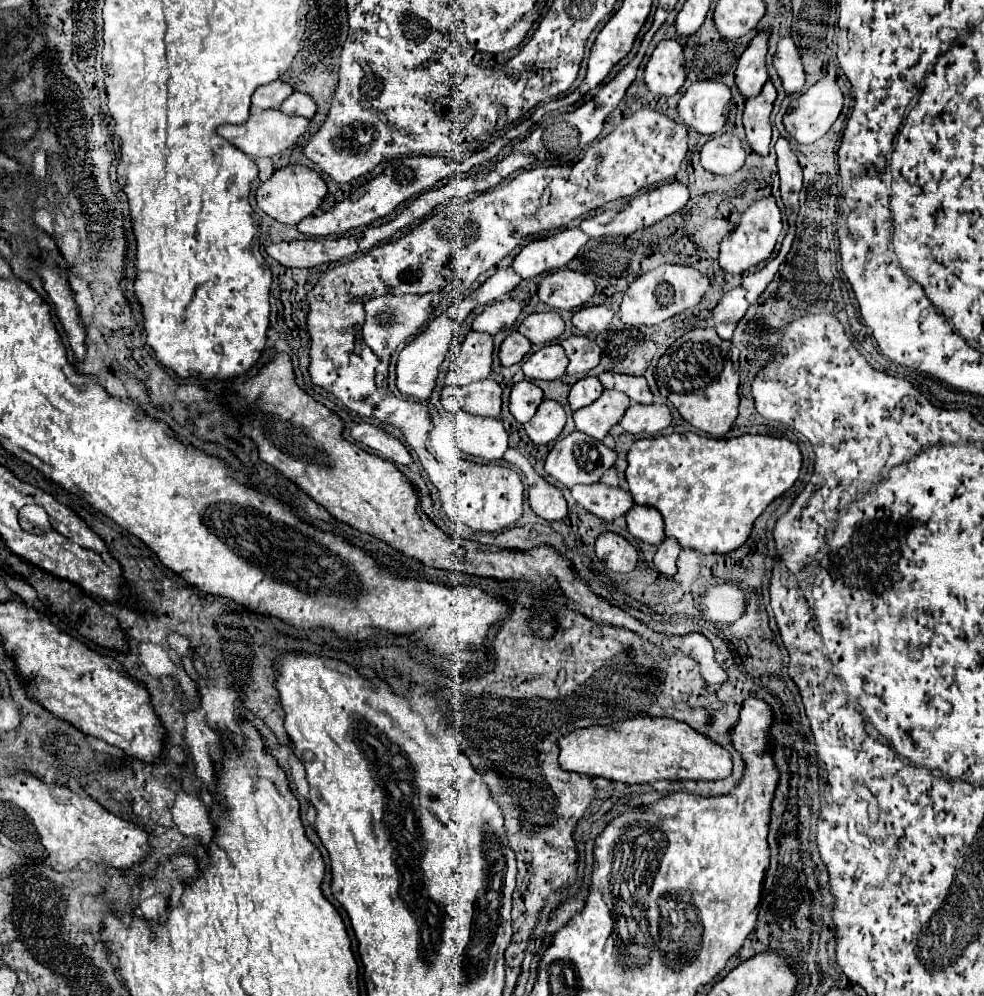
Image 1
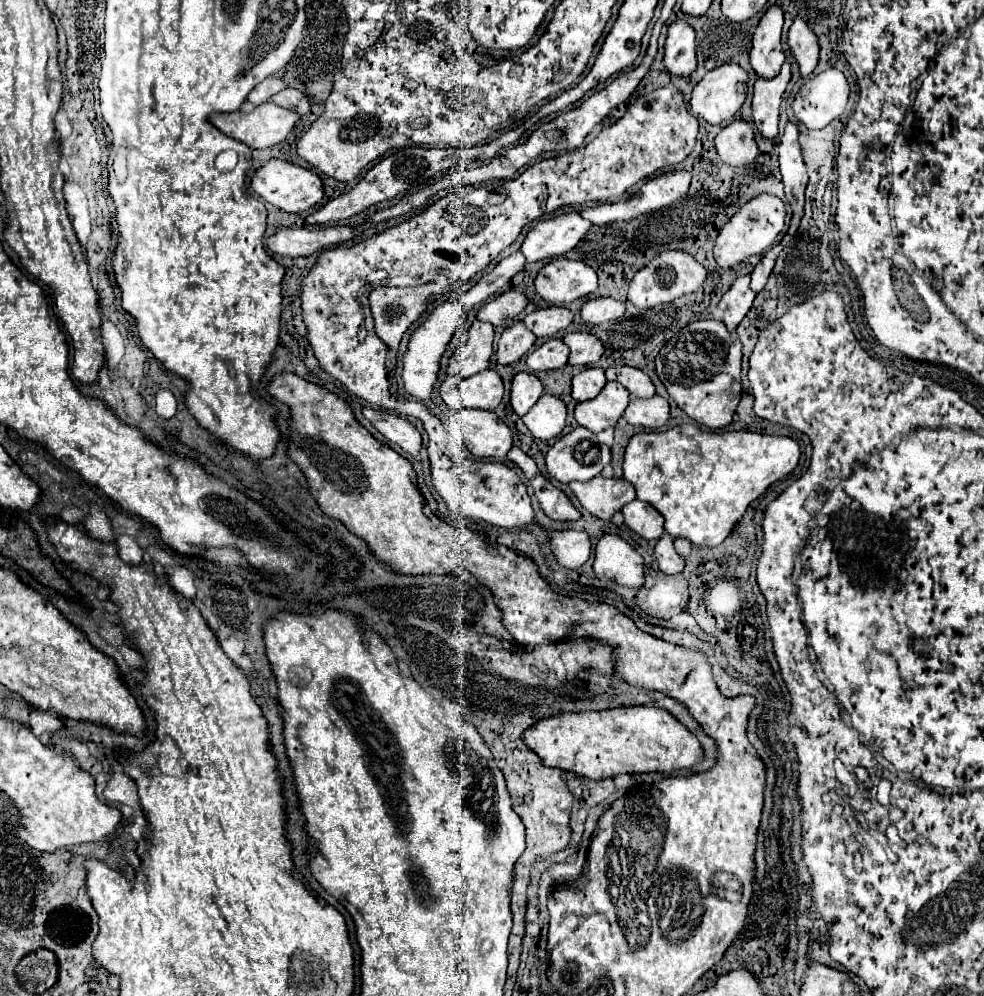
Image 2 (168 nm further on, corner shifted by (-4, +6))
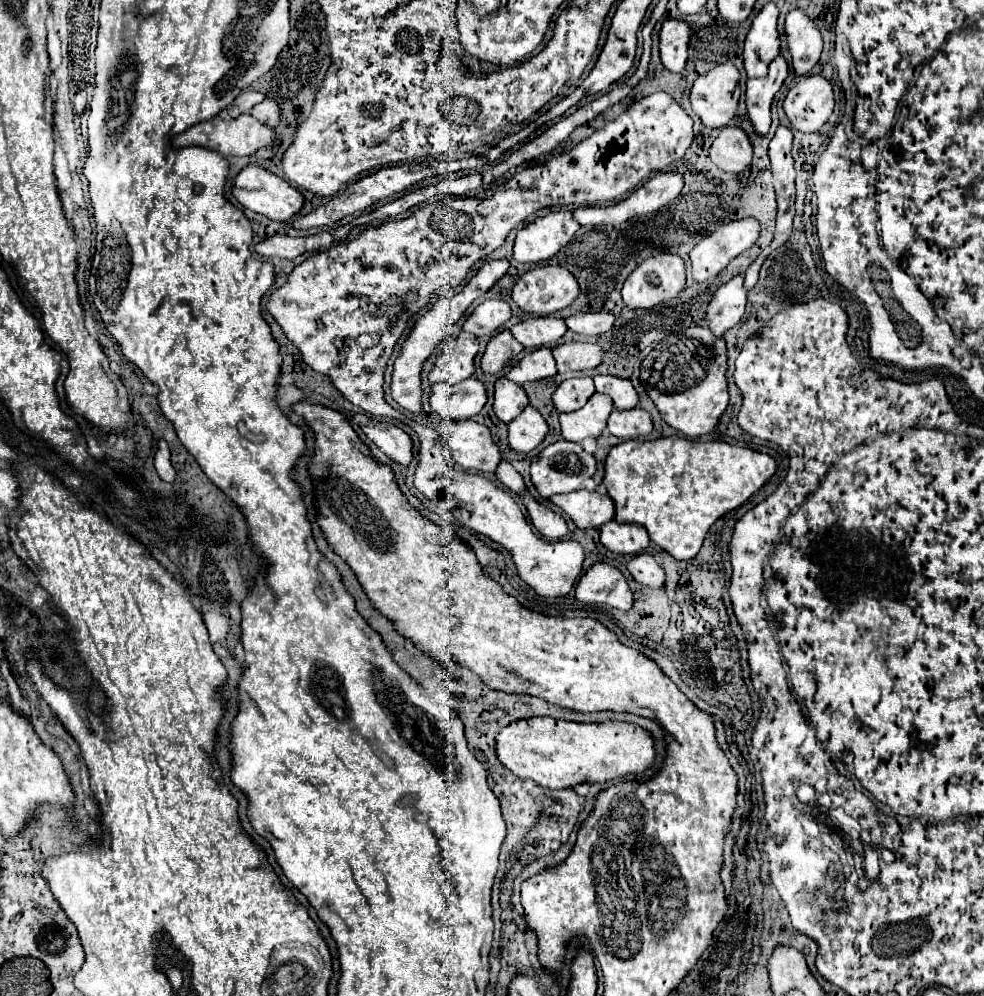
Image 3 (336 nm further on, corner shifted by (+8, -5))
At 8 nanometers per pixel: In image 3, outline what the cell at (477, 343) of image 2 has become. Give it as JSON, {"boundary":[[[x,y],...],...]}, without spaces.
{"boundary":[[[462,331],[456,341],[452,341],[442,355],[436,359],[430,371],[430,383],[450,383],[456,385],[474,373],[474,357],[478,353],[478,337]]]}

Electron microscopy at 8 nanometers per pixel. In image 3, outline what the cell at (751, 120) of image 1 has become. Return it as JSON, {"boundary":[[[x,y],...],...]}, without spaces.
{"boundary":[[[782,57],[770,63],[768,77],[748,79],[746,83],[746,107],[752,129],[756,135],[766,135],[770,129],[770,103],[788,75],[788,65]]]}

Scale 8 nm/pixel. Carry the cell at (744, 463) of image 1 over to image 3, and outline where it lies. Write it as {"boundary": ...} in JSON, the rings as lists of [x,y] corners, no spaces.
{"boundary":[[[660,437],[660,439],[654,439],[654,441],[624,441],[620,445],[614,445],[608,453],[608,459],[606,459],[606,475],[604,475],[604,485],[608,489],[608,495],[614,499],[614,505],[616,505],[616,521],[620,523],[638,523],[642,527],[648,529],[648,535],[650,539],[660,545],[664,551],[668,551],[674,559],[692,559],[696,557],[696,553],[702,549],[702,543],[704,543],[704,537],[706,533],[710,531],[710,527],[726,513],[734,511],[736,507],[740,507],[742,503],[746,503],[772,475],[776,473],[776,461],[774,457],[766,455],[766,453],[758,453],[758,451],[752,451],[748,447],[738,447],[738,445],[730,445],[730,443],[724,443],[724,441],[690,441],[690,439],[684,439],[684,437]]]}

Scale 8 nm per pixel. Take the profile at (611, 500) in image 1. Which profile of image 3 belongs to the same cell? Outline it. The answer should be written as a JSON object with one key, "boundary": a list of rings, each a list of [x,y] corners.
{"boundary":[[[572,491],[552,495],[550,501],[560,507],[578,529],[598,529],[614,519],[614,501],[604,491]]]}

